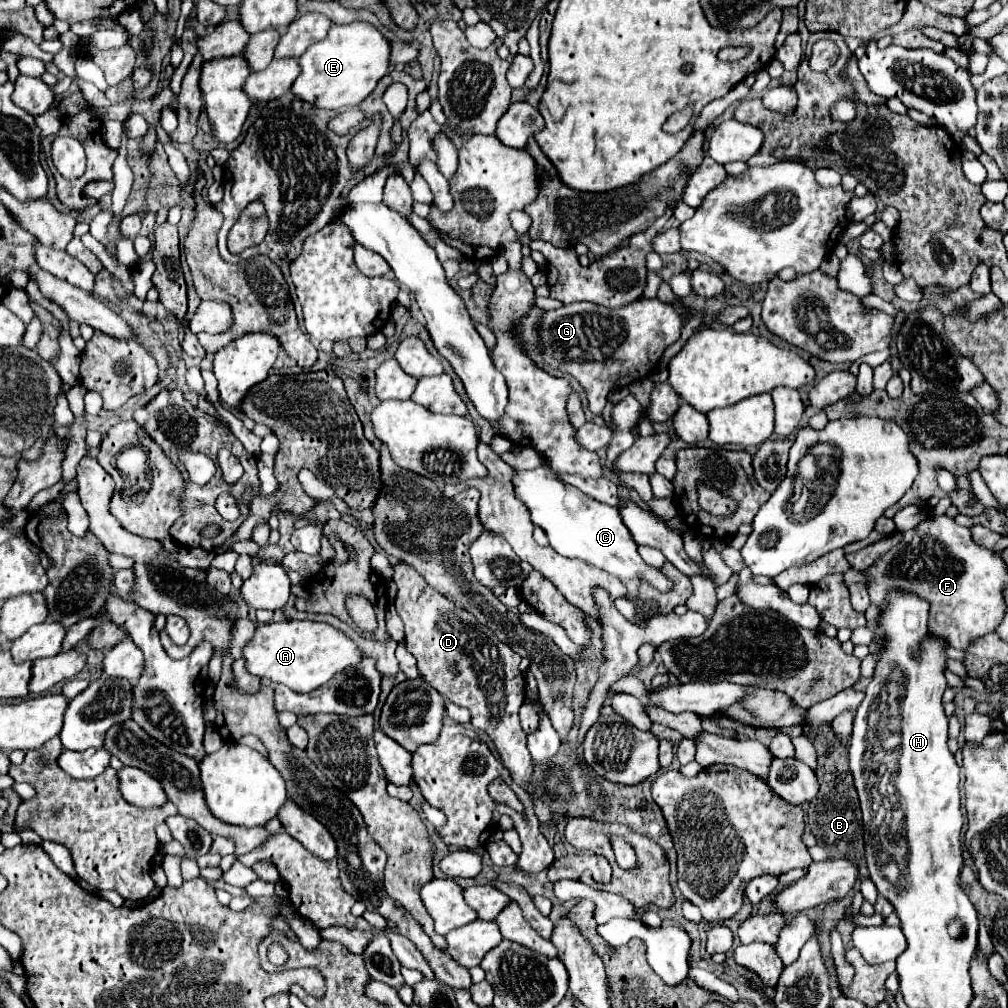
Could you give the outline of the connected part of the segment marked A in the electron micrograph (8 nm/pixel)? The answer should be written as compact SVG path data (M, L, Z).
M284 621L258 625L254 637L244 645L246 671L260 679L284 683L296 693L310 693L338 671L360 663L362 653L354 643L328 623L316 621Z

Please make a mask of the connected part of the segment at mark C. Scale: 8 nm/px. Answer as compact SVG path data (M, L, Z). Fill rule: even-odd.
M538 465L532 471L516 471L512 477L514 495L528 507L532 523L544 529L550 547L564 557L582 559L588 565L608 571L618 579L644 579L662 593L672 587L672 583L660 573L660 569L650 567L638 555L638 545L630 539L630 531L620 519L618 509L600 503L576 487L560 481L550 467Z

